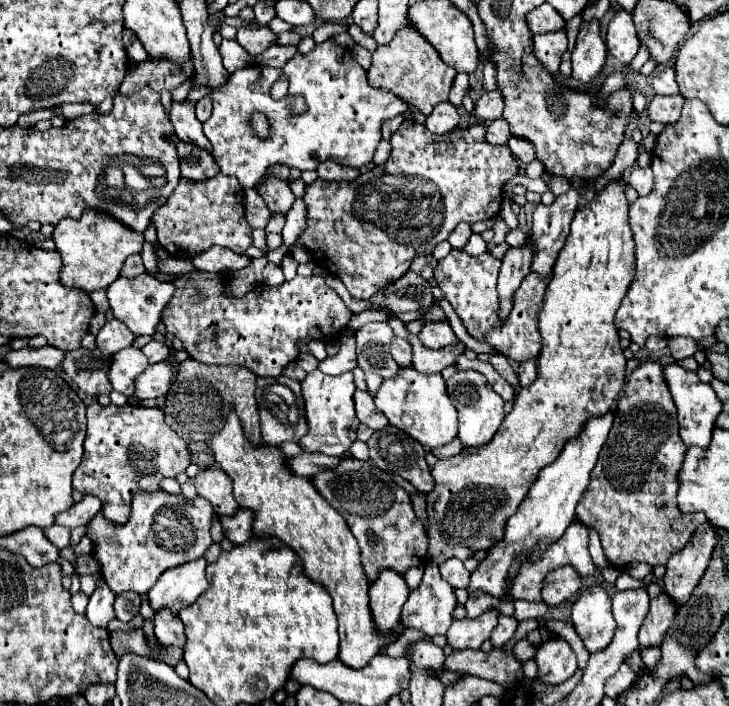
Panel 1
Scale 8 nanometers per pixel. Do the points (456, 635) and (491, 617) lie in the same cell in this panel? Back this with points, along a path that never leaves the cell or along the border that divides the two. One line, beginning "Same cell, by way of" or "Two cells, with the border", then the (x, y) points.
Same cell, by way of (478, 632)

